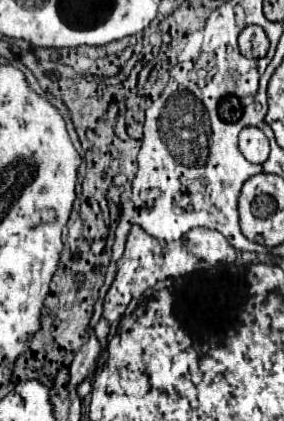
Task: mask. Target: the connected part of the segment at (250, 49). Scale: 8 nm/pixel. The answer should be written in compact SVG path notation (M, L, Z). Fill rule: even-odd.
M248 26L240 34L238 46L246 58L264 58L268 52L268 38L260 26Z

